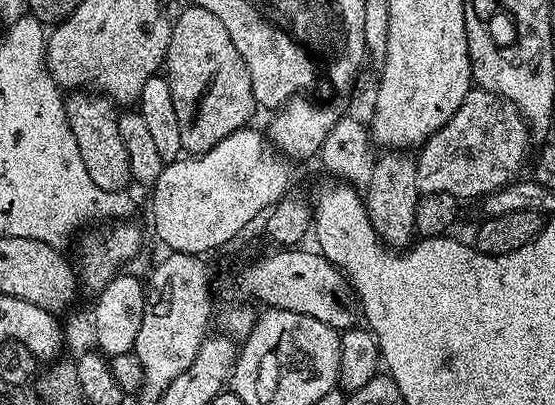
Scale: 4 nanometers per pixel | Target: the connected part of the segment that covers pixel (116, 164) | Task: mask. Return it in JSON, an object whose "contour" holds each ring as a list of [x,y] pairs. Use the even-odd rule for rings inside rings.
{"contour":[[[72,92],[64,98],[64,107],[70,132],[74,132],[74,140],[78,140],[78,152],[82,152],[82,164],[86,164],[86,172],[92,174],[94,184],[98,184],[98,188],[105,192],[127,191],[132,182],[132,173],[130,156],[118,132],[120,114],[117,103],[99,92]]]}

